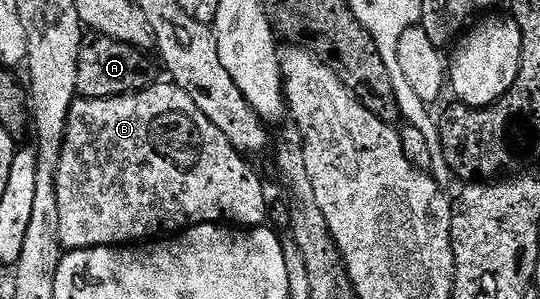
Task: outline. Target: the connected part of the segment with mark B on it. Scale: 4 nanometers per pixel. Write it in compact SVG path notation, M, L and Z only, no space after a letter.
M164 80L163 83L152 84L135 94L122 94L116 98L85 98L76 97L69 112L69 120L63 137L61 148L61 160L57 164L57 176L55 187L57 188L57 216L59 217L59 242L64 251L92 250L98 246L118 246L120 248L128 244L139 244L144 240L155 240L160 236L171 236L176 232L182 232L189 226L200 226L206 222L216 224L230 224L236 228L254 228L262 226L269 218L269 197L263 191L263 182L259 174L250 166L248 159L233 148L229 140L193 104L193 100L179 86Z

